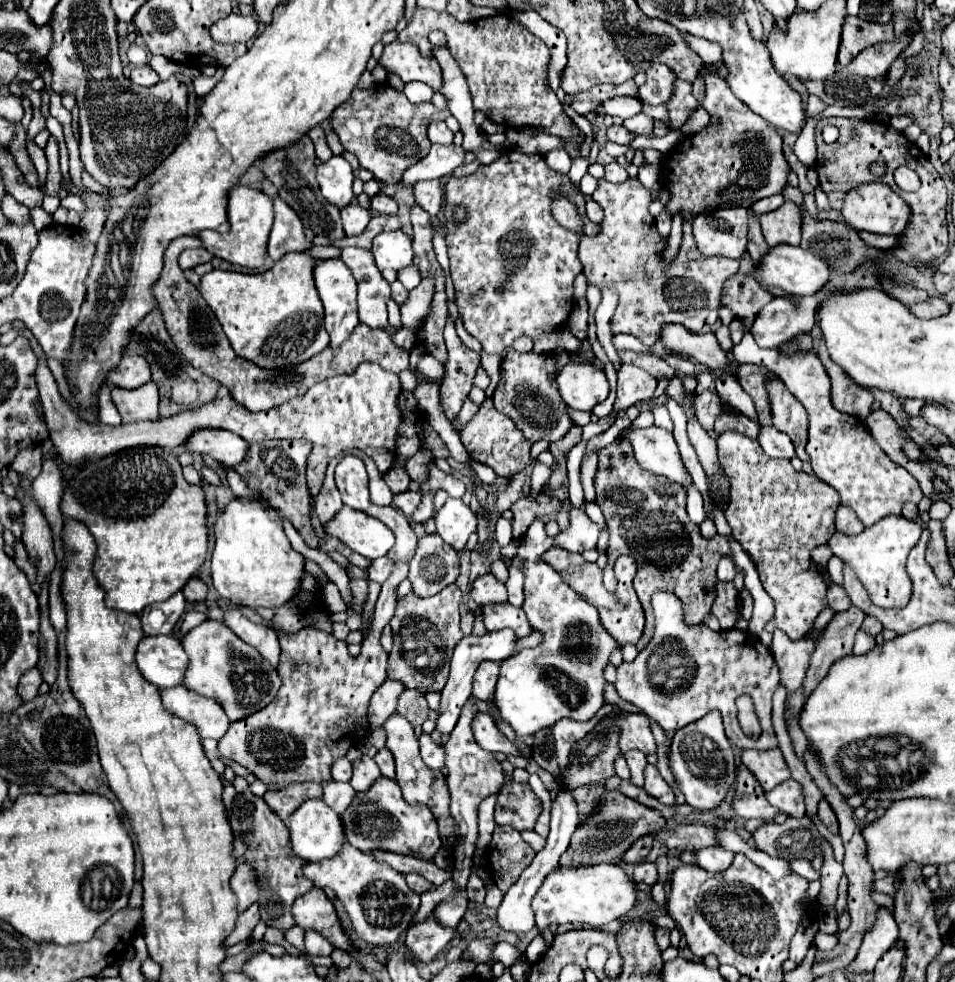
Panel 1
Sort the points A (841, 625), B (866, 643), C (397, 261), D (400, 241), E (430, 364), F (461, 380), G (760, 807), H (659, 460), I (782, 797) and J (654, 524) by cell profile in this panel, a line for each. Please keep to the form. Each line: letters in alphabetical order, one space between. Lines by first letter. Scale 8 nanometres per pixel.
A
B
C D
E
F
G
H
I
J

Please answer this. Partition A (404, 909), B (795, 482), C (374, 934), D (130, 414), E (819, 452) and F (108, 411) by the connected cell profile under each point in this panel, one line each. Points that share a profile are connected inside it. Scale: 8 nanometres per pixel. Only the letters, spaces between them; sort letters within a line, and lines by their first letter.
A C
B
D
E
F

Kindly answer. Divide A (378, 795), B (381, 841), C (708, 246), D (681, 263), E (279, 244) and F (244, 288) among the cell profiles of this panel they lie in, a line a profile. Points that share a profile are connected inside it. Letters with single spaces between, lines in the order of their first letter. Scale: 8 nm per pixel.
A B
C
D
E
F

